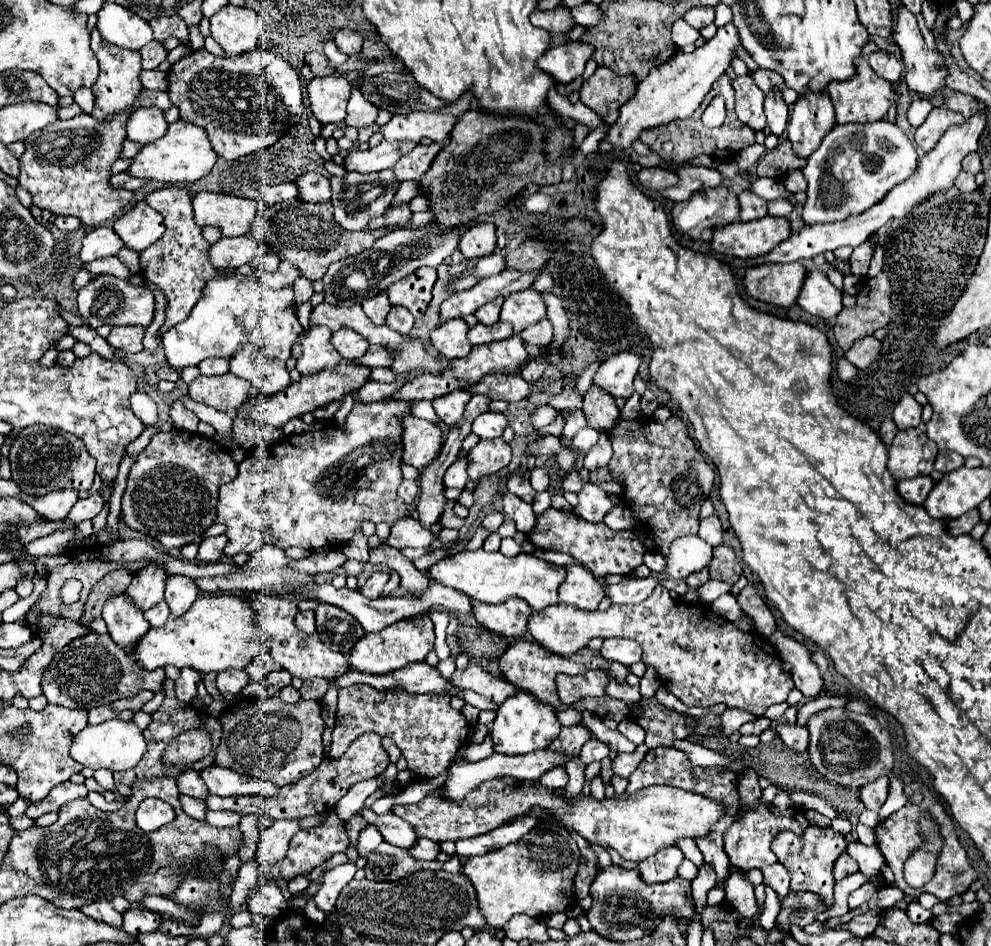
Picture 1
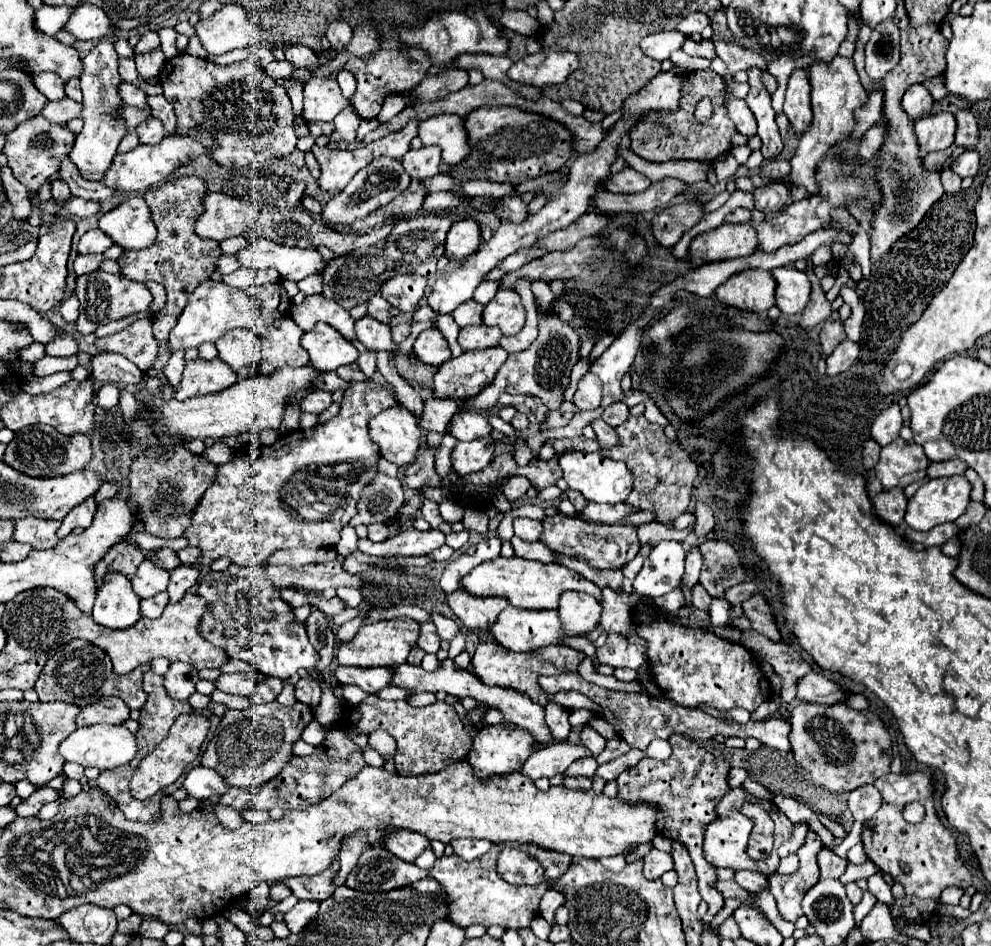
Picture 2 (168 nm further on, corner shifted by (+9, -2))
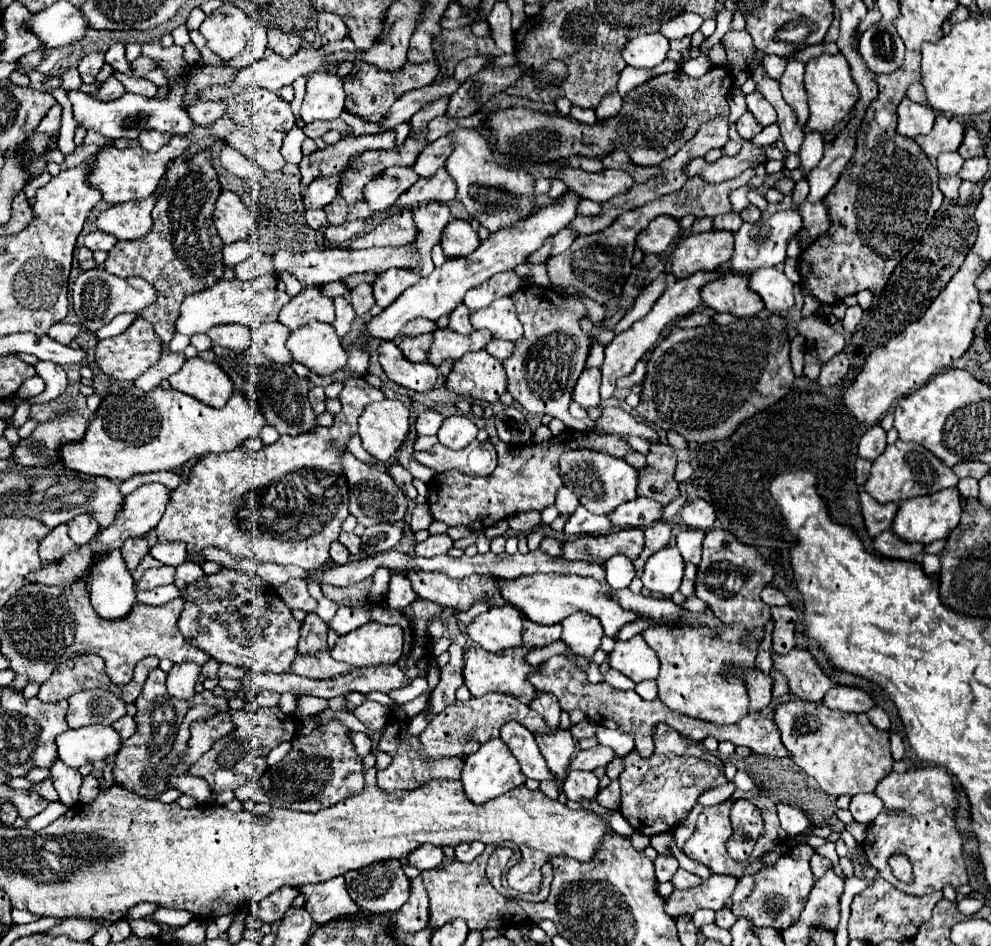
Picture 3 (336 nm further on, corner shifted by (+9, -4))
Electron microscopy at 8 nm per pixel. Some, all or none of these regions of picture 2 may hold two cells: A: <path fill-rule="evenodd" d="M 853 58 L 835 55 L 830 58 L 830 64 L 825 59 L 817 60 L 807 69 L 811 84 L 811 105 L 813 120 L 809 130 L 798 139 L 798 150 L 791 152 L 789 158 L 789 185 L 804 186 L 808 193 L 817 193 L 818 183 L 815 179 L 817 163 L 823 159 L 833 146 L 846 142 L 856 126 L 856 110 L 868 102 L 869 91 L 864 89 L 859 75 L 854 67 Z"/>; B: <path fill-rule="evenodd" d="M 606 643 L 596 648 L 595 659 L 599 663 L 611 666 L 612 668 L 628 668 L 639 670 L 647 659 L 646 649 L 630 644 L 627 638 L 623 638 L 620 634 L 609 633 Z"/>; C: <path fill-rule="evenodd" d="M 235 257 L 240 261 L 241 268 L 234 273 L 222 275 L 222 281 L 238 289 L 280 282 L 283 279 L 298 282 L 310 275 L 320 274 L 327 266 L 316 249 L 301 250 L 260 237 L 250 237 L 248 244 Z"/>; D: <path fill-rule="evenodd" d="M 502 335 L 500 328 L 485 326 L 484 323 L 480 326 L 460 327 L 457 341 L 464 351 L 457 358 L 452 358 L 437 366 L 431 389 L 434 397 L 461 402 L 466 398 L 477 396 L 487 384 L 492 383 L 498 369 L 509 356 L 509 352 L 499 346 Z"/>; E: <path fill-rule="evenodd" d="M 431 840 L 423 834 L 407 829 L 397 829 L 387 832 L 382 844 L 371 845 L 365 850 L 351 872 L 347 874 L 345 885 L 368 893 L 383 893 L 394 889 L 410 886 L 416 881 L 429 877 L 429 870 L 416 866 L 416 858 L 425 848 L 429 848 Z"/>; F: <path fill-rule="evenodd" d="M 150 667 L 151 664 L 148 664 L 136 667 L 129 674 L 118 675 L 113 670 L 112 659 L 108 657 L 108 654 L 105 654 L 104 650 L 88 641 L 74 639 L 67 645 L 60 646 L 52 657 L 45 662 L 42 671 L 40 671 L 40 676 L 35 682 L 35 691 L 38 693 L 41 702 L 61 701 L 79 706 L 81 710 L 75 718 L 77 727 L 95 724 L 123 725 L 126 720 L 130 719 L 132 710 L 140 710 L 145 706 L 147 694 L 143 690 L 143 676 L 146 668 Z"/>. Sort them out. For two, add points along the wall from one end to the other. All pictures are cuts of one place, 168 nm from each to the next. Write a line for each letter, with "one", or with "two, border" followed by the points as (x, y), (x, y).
A: one
B: one
C: two, border (241, 266), (253, 268), (271, 267), (282, 279)
D: two, border (498, 346), (494, 345), (484, 349), (464, 351)
E: two, border (382, 844), (396, 856), (414, 863)
F: two, border (80, 708), (102, 696), (116, 696), (130, 711)

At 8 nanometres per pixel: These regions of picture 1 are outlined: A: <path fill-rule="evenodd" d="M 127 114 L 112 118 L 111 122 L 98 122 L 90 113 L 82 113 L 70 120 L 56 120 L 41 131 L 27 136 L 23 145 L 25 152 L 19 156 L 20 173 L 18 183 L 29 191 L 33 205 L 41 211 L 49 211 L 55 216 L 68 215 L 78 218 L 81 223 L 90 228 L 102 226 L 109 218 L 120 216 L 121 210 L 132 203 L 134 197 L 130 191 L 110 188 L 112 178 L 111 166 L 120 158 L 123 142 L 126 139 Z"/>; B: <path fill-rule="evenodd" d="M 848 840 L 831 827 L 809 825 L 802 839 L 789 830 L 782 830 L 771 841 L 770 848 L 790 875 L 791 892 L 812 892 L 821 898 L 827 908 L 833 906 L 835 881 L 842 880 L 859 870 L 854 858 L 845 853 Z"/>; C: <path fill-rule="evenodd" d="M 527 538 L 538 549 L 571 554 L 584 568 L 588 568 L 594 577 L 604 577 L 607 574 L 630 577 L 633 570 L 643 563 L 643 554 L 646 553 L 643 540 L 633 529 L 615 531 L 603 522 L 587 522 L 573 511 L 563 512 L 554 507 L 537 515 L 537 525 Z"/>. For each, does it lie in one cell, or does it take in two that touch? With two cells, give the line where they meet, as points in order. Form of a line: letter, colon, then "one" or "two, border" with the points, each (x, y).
A: one
B: two, border (844, 852), (833, 862), (832, 875), (835, 880)
C: one

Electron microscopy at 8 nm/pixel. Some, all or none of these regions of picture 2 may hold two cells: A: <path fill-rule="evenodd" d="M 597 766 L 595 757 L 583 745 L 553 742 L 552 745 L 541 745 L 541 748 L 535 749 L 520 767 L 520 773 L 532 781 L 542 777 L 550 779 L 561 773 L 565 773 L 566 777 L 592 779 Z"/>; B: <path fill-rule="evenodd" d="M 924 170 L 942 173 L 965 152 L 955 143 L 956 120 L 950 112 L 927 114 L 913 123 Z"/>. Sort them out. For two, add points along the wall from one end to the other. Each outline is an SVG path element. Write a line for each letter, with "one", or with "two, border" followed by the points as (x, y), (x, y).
A: two, border (590, 755), (588, 754), (575, 760), (565, 772)
B: two, border (954, 143), (941, 150), (929, 151), (922, 156)

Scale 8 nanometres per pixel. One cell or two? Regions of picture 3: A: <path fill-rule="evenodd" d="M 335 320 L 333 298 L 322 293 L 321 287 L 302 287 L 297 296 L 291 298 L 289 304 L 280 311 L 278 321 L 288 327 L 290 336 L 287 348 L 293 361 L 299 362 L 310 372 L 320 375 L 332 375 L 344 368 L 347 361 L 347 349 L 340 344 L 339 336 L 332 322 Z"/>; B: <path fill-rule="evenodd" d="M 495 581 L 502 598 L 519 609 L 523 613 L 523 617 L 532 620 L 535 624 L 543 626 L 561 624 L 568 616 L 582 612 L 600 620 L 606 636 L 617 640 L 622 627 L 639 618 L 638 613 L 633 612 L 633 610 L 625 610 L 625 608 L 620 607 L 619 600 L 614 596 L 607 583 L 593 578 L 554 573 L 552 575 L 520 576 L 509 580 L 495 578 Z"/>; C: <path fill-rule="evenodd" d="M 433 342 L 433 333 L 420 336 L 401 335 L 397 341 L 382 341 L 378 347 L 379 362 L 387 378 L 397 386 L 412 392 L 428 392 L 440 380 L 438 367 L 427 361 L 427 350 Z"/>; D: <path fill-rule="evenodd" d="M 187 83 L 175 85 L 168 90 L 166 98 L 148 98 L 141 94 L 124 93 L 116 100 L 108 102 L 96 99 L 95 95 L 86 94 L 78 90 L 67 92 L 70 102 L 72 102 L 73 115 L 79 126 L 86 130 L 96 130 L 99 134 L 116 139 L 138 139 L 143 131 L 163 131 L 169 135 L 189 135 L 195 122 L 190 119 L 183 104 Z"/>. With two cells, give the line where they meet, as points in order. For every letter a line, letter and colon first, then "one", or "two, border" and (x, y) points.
A: two, border (330, 325), (324, 321), (312, 320), (291, 330)
B: one
C: two, border (395, 341), (395, 345), (406, 358), (415, 362), (426, 361)
D: one

